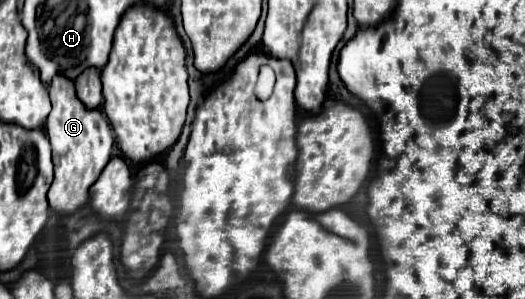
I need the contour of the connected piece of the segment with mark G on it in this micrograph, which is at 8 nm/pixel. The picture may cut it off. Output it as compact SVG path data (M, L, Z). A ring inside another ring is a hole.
M58 74L50 86L50 100L52 112L48 116L46 134L52 144L52 160L54 160L54 182L48 192L48 204L58 214L74 214L88 202L90 186L102 174L102 166L112 158L114 134L106 116L100 110L86 110L84 104L78 100L74 82Z

